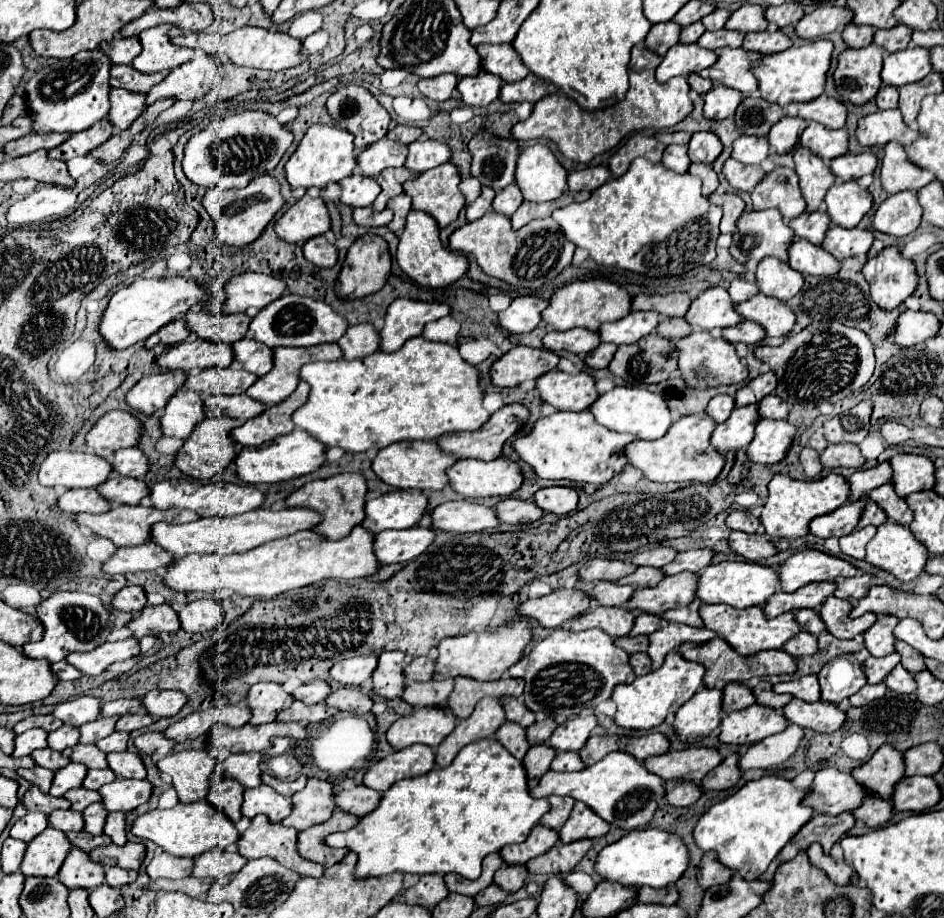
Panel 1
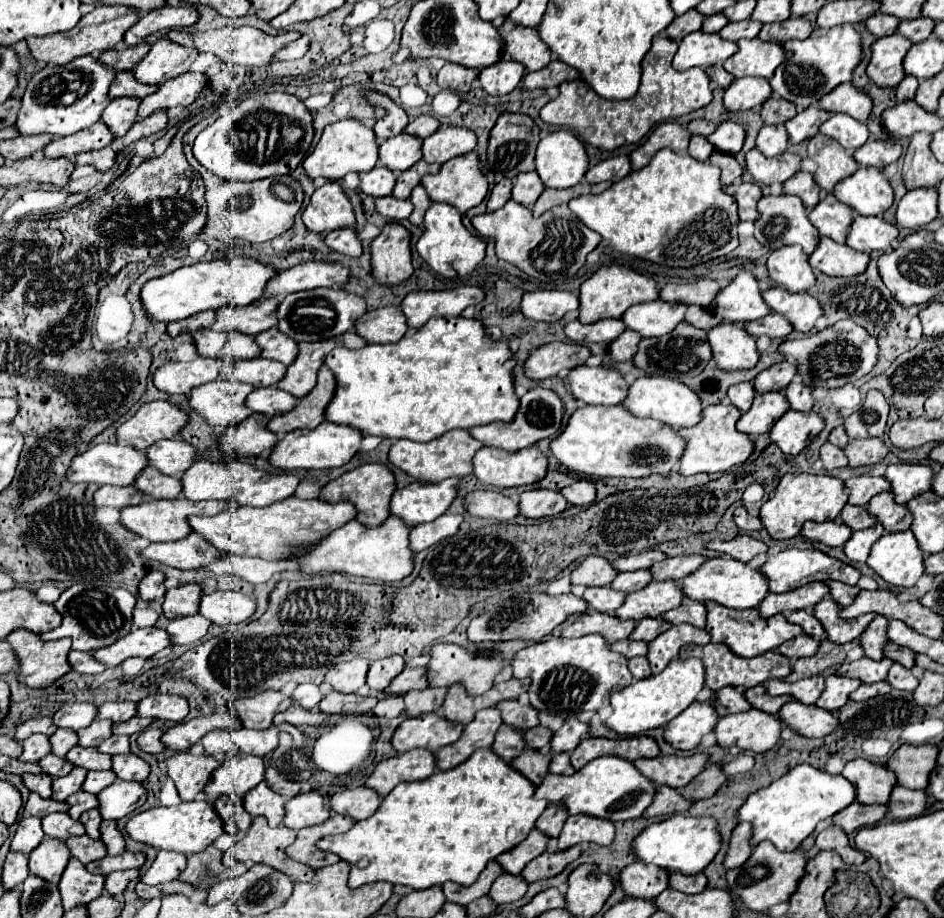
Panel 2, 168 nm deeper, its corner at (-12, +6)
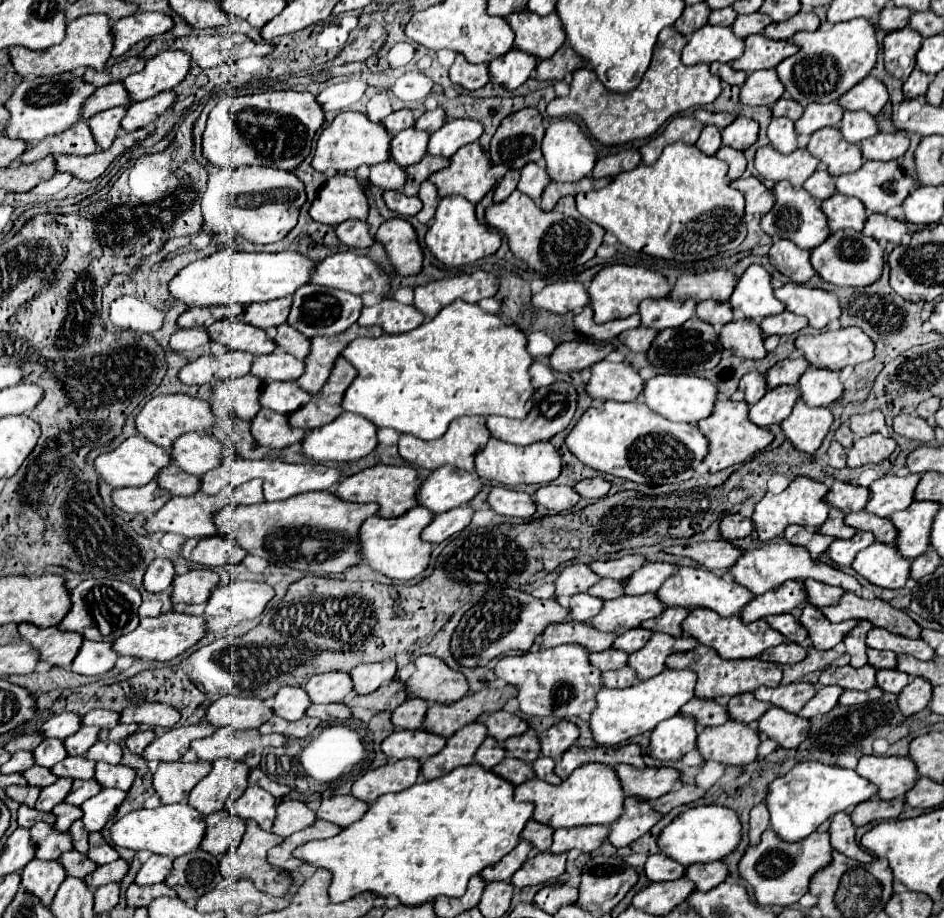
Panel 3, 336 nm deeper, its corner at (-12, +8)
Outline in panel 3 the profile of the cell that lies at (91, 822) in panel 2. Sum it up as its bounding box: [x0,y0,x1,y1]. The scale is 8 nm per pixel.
[69,821,89,853]

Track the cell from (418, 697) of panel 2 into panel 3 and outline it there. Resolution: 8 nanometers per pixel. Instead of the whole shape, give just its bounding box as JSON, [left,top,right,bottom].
[391,699,427,729]

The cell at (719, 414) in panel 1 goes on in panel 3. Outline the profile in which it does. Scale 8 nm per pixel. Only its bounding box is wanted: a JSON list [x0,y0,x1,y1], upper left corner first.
[739,373,767,405]

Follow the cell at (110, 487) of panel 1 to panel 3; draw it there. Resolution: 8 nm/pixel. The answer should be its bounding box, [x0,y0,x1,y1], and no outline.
[157,465,201,495]

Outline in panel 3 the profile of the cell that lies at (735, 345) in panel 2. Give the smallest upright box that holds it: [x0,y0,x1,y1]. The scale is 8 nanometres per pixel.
[721,319,767,359]

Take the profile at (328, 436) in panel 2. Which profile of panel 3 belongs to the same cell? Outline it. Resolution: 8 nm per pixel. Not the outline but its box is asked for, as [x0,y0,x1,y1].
[303,413,377,461]

